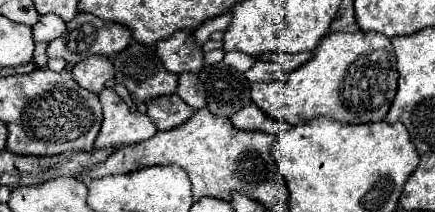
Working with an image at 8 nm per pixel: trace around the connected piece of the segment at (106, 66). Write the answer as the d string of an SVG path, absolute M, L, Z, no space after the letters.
M92 54L90 58L84 58L80 64L76 64L72 68L72 74L74 74L74 80L82 88L100 94L100 90L106 86L106 82L114 76L114 64L106 56Z

